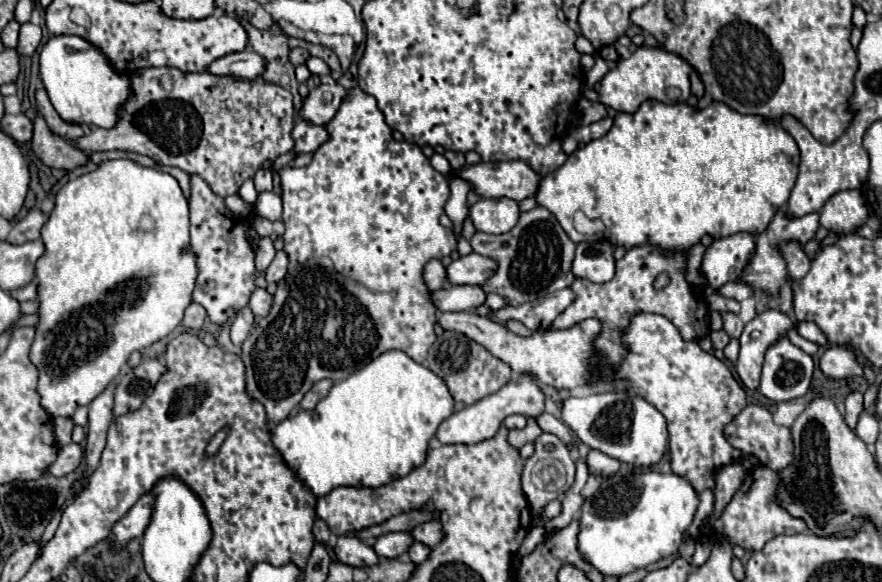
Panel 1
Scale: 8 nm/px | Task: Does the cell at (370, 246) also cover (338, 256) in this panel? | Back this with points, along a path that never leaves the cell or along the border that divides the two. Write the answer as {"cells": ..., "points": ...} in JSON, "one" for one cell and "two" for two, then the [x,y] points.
{"cells":"one","points":[[371,251]]}

